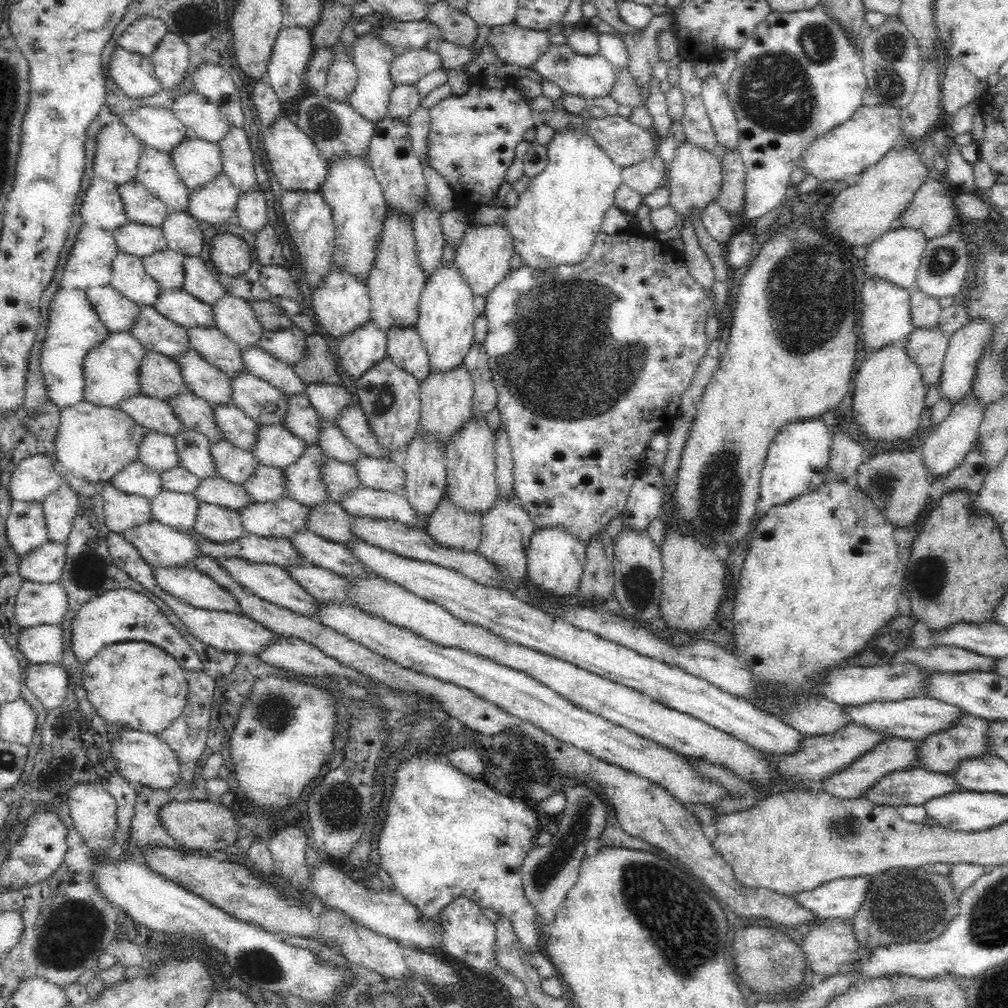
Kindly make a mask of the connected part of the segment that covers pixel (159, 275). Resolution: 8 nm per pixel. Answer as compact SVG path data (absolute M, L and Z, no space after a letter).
M162 249L141 258L148 273L160 287L180 288L183 281L183 255L172 249Z

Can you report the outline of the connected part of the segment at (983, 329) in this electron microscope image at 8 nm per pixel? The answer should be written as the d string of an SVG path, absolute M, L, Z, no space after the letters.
M970 320L966 326L957 330L952 336L949 336L949 343L944 353L941 366L941 375L938 382L938 394L940 400L948 404L958 404L968 392L971 392L974 373L977 360L982 354L987 336L989 335L989 324L979 320Z

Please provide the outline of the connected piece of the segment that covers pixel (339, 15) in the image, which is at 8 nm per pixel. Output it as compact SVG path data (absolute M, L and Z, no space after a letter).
M324 1L321 20L311 29L311 43L315 49L332 49L339 42L341 32L350 18L350 9L337 2Z

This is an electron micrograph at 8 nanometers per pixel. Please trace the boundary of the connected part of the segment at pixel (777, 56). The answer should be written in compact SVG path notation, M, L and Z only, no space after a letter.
M820 6L813 8L812 10L802 10L798 12L771 11L770 14L754 29L753 35L750 36L740 48L738 48L735 52L735 56L737 60L736 68L734 68L730 74L730 79L724 87L728 101L730 101L730 105L734 110L734 115L738 120L740 130L740 145L738 150L740 151L741 158L746 166L746 200L741 217L750 221L755 221L757 218L780 206L785 200L784 194L786 188L788 188L792 170L800 164L802 152L806 150L811 142L816 140L818 136L826 134L826 132L829 132L832 128L849 120L854 115L854 112L857 112L858 108L862 107L863 94L868 88L865 74L863 73L863 66L861 65L862 57L857 56L857 50L853 48L853 44L847 40L841 31L841 28L824 14L824 11Z

